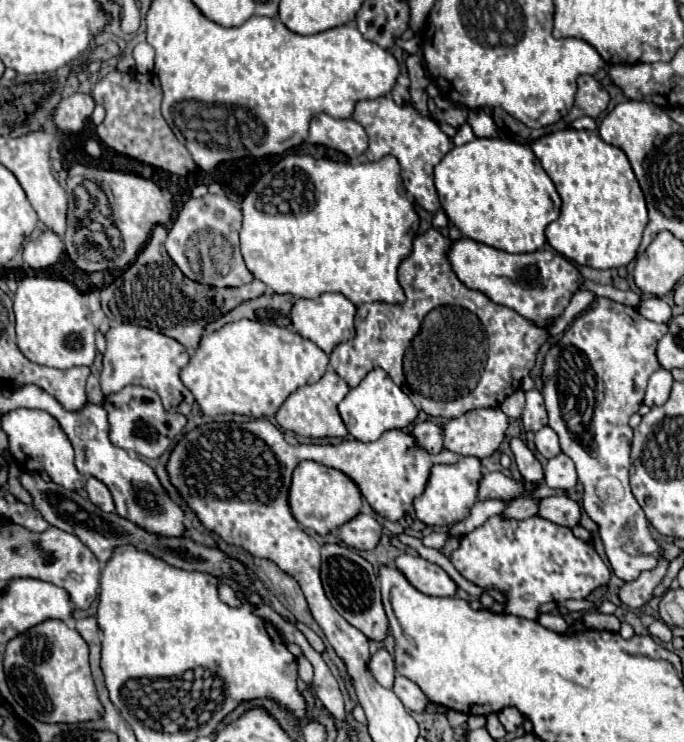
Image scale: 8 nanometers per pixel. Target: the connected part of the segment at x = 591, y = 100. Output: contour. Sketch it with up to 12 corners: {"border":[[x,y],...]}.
{"border":[[580,76],[572,114],[598,118],[608,92],[594,76]]}

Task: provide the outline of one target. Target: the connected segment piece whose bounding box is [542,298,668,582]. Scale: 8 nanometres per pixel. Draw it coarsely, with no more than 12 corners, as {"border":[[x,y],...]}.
{"border":[[598,298],[544,356],[548,426],[626,582],[662,558],[628,418],[666,324]]}

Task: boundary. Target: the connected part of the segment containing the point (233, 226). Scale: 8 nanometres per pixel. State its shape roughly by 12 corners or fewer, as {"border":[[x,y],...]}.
{"border":[[190,198],[166,250],[190,280],[218,288],[254,276],[240,254],[242,210]]}

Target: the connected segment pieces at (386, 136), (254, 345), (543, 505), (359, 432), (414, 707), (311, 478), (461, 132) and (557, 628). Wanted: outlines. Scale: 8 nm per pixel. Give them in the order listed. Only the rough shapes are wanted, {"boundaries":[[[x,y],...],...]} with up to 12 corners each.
{"boundaries":[[[392,98],[352,116],[368,160],[396,156],[408,194],[440,208],[434,166],[454,146],[438,122]],[[252,320],[204,334],[180,380],[206,416],[270,418],[328,356]],[[568,496],[544,498],[542,518],[574,528],[580,506]],[[382,368],[338,404],[360,442],[410,426],[418,408]],[[396,676],[394,694],[410,712],[424,714],[428,696],[412,680]],[[300,462],[294,518],[320,536],[360,514],[362,494],[344,472]],[[462,124],[452,140],[456,146],[474,140],[470,124]],[[541,613],[538,623],[557,633],[569,628],[558,613]]]}

